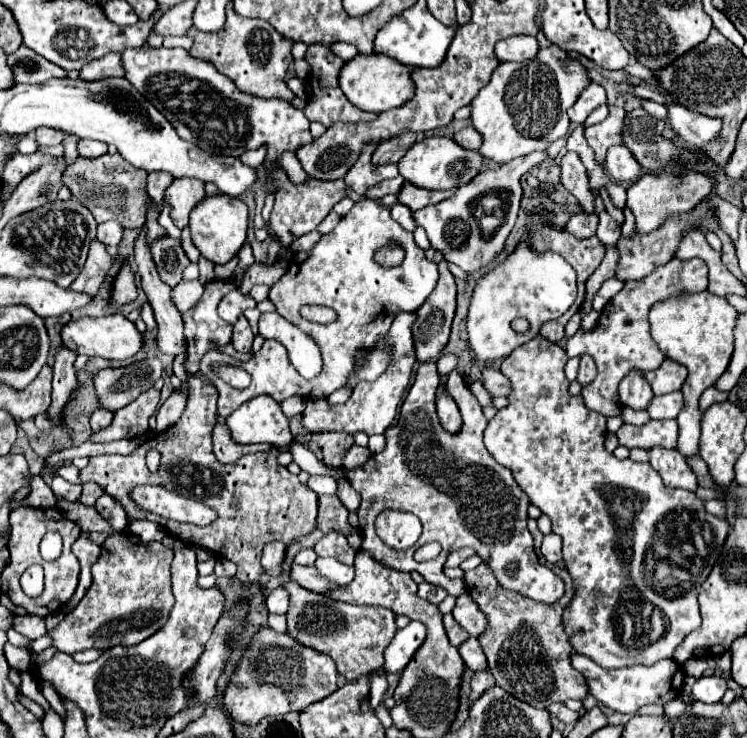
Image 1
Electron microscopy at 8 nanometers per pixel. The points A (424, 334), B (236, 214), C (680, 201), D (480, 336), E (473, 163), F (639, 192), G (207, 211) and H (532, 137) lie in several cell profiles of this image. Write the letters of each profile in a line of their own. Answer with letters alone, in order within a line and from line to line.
A
B G
C F
D
E
H

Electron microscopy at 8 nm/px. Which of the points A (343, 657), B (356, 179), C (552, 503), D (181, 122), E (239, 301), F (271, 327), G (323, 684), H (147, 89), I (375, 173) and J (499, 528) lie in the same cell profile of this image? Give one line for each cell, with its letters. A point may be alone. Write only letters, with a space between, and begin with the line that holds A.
A
B I
C
D H
E
F
G
J

